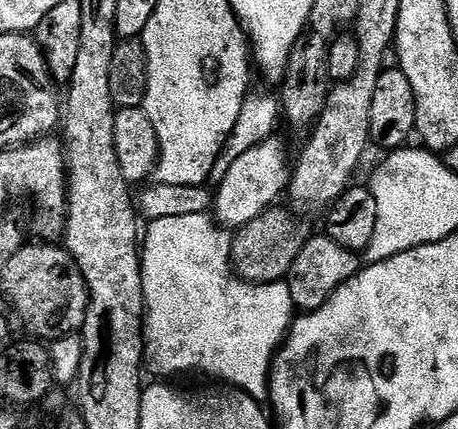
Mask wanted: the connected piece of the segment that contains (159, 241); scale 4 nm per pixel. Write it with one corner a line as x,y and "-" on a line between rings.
207,213
197,215
177,215
169,219
157,219
146,226
145,236
141,241
141,260
143,263
143,303
145,306
145,369
148,374
156,373
156,378
171,379
174,373
191,373
196,369
199,373
208,373
211,377
220,377
220,382
240,389
254,401
263,403
269,397
269,382
271,379
271,363
283,344
287,330
291,328
293,314
296,312
293,295
289,295
286,280
274,281
268,285
251,285
238,276
231,263
232,234
226,228
220,227
214,216

